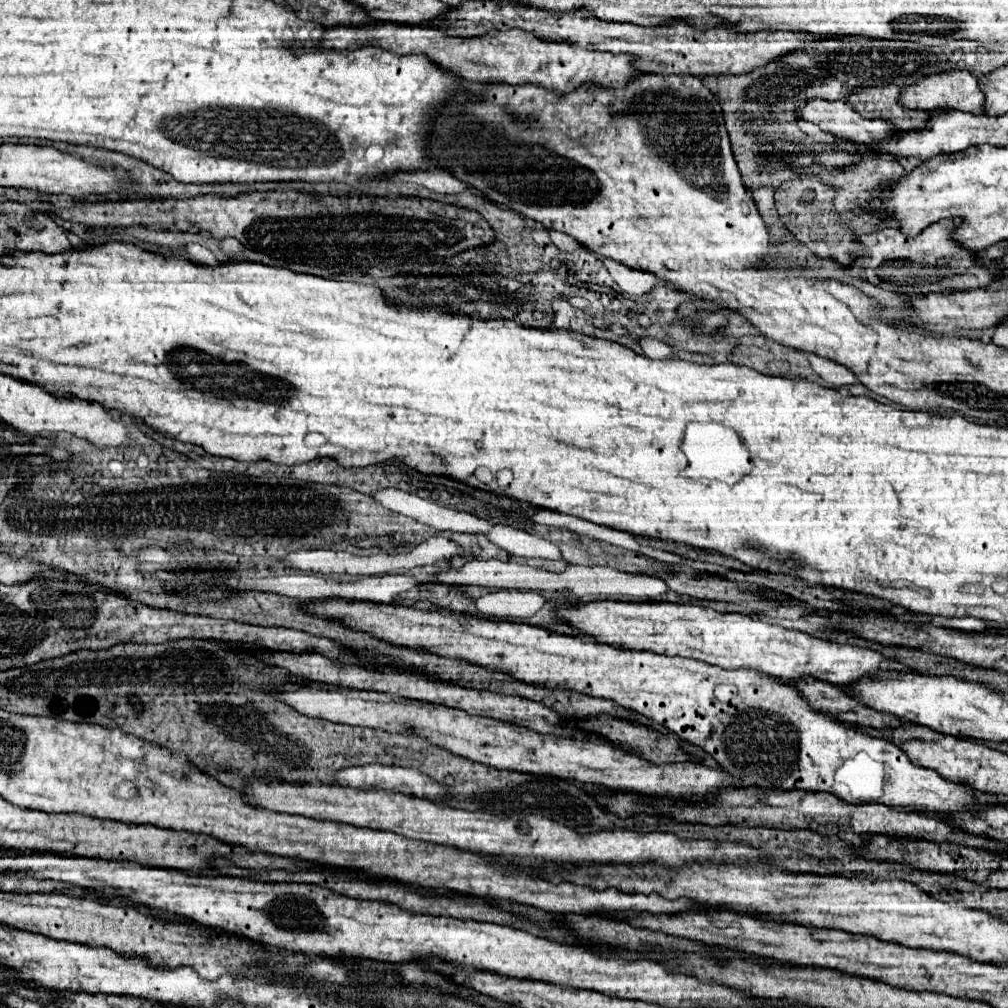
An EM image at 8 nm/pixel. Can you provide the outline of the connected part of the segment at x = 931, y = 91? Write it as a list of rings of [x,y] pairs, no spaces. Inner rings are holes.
[[[947,71],[939,75],[931,75],[915,83],[913,87],[903,89],[901,95],[901,105],[907,109],[927,109],[927,111],[949,111],[949,109],[959,109],[959,111],[969,111],[969,113],[983,113],[985,105],[985,95],[979,87],[979,79],[969,73],[969,71]]]

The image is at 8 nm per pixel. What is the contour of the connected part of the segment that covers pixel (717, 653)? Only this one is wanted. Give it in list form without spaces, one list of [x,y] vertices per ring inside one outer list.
[[[607,599],[559,609],[559,615],[579,629],[579,633],[597,637],[599,643],[621,645],[633,651],[689,657],[709,665],[719,665],[723,669],[757,669],[771,677],[789,681],[815,677],[845,689],[853,687],[863,677],[875,679],[881,671],[881,663],[887,659],[881,651],[831,643],[803,631],[763,623],[751,615],[719,613],[699,605],[659,601],[623,603]]]

